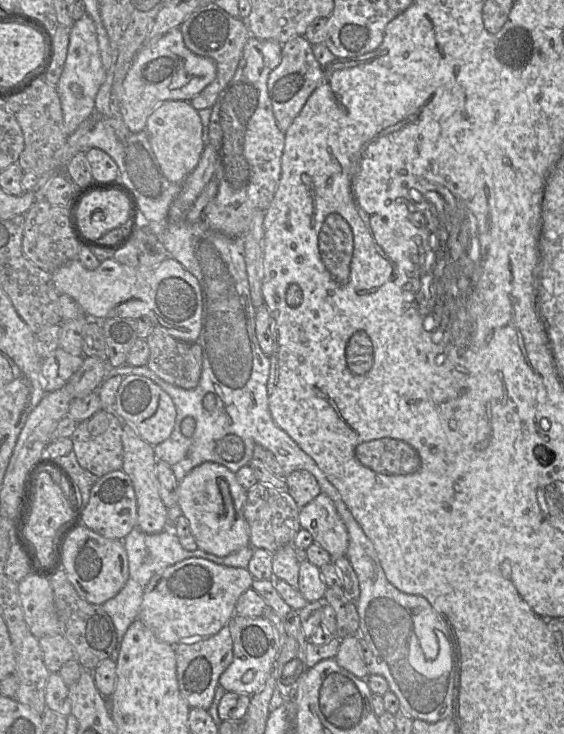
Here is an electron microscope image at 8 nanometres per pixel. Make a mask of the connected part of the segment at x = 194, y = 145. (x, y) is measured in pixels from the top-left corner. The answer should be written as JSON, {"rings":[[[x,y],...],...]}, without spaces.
{"rings":[[[163,101],[148,116],[144,131],[164,176],[173,183],[185,180],[198,165],[204,149],[204,125],[198,110],[189,101]]]}

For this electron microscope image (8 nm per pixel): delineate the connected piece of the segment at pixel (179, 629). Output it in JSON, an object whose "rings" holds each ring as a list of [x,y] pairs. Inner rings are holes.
{"rings":[[[188,558],[156,573],[143,593],[139,618],[162,642],[196,642],[218,633],[235,615],[239,597],[252,588],[255,578],[245,568]]]}

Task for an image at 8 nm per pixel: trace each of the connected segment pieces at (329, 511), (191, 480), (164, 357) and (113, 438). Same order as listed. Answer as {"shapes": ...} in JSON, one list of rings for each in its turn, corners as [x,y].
{"shapes":[[[[321,492],[300,508],[299,523],[332,558],[346,555],[348,533],[333,501]]],[[[206,462],[195,467],[178,486],[178,506],[189,521],[198,548],[218,557],[225,557],[249,546],[250,529],[243,508],[247,490],[237,481],[236,474],[223,465]]],[[[154,328],[145,339],[150,355],[146,367],[174,386],[194,389],[202,373],[202,348],[194,342],[173,338]]],[[[99,411],[91,418],[78,423],[71,440],[73,453],[80,466],[98,478],[116,470],[122,470],[123,466],[123,421],[117,416],[105,411]]]]}

